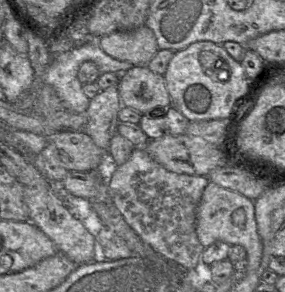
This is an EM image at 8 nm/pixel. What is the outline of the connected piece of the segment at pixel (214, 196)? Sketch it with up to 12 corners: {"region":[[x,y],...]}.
{"region":[[209,181],[196,210],[204,248],[243,246],[247,272],[263,243],[254,200]]}

